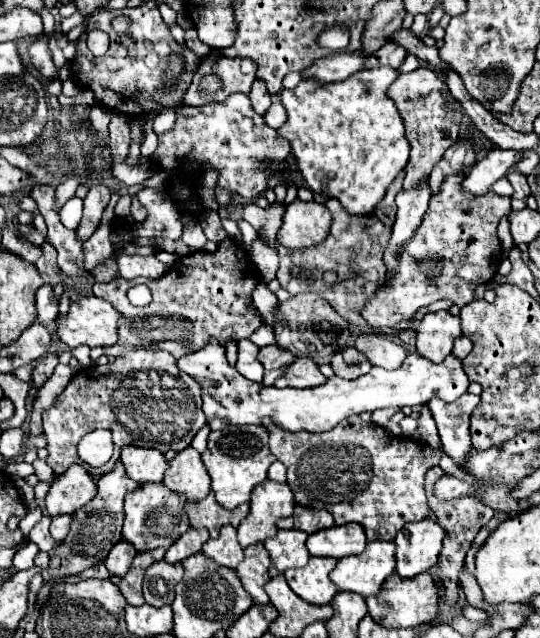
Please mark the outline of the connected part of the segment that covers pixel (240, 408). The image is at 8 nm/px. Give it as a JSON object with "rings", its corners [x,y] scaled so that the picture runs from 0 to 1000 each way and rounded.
{"rings":[[[389,531],[381,544],[341,556],[330,563],[330,578],[348,585],[374,610],[374,641],[381,647],[389,672],[415,672],[422,666],[463,666],[481,663],[485,654],[504,654],[522,672],[533,676],[574,676],[596,679],[611,676],[626,660],[663,650],[670,644],[696,644],[707,638],[763,638],[785,635],[800,622],[819,629],[841,629],[856,616],[863,616],[870,597],[856,582],[852,563],[841,556],[826,560],[819,569],[796,569],[781,563],[781,556],[756,556],[748,572],[737,582],[719,582],[707,575],[689,575],[681,588],[670,588],[656,597],[615,591],[600,603],[570,607],[570,610],[515,610],[515,607],[485,607],[456,591],[448,591],[433,575],[422,572],[415,541],[400,531]]]}

